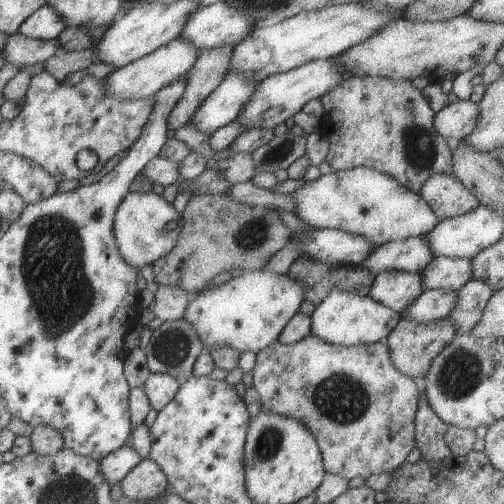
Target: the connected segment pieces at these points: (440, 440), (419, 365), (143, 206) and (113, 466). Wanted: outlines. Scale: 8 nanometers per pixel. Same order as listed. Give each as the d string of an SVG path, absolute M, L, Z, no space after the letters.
M422 394L415 418L415 447L420 450L422 459L433 462L451 456L452 450L444 440L448 427L449 424L434 412L426 395Z
M450 317L443 318L438 322L428 322L428 324L418 324L410 318L401 318L396 324L396 328L384 340L390 349L393 365L402 374L410 378L425 378L432 360L456 338L456 325Z
M130 192L115 212L113 229L120 256L138 270L154 264L168 254L178 242L184 220L173 204L154 192Z
M124 445L105 456L99 463L106 480L113 485L121 482L132 468L142 462L142 459L134 447Z

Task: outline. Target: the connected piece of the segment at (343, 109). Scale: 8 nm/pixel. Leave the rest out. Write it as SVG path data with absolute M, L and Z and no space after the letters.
M349 75L319 99L326 110L319 132L330 142L325 160L328 160L334 171L360 166L376 169L395 178L402 186L416 194L420 194L424 182L428 182L432 174L454 175L451 142L434 129L435 112L422 91L416 88L411 80Z

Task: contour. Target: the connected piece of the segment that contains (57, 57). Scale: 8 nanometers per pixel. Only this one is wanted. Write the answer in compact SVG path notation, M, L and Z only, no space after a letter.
M60 47L54 52L54 56L44 62L44 71L50 72L54 78L64 80L73 72L84 71L90 64L96 64L96 51L86 49L81 51L66 52Z

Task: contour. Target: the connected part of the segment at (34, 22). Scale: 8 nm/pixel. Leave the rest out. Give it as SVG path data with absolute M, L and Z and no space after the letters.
M46 4L22 22L19 33L28 38L49 41L57 39L66 27L62 17L54 12L52 6Z

